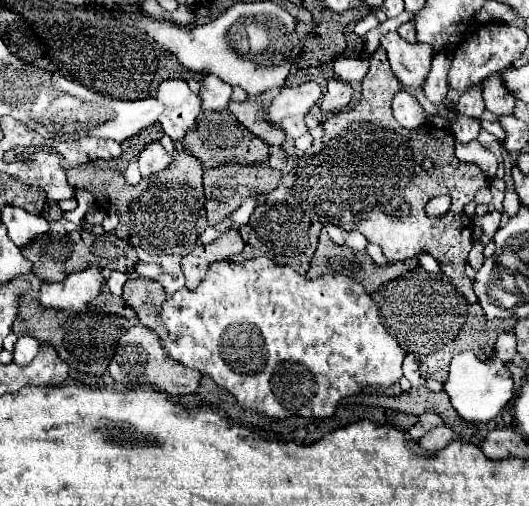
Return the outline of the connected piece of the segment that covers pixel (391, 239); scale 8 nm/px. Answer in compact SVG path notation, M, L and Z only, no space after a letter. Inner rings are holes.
M380 47L370 57L370 71L362 81L362 99L352 111L340 111L336 115L330 115L324 121L324 137L314 139L312 147L304 153L310 157L300 157L302 161L294 163L292 167L292 193L286 197L284 203L260 207L252 213L250 221L240 229L240 235L244 239L244 259L252 257L268 257L274 259L276 255L276 237L290 237L290 223L304 225L308 223L308 207L316 205L320 211L318 217L320 223L332 223L336 227L342 227L344 231L358 231L362 233L368 243L376 243L384 249L384 255L390 261L402 261L408 257L414 257L420 251L428 251L442 267L442 273L452 279L456 289L470 301L476 303L476 295L472 291L472 281L466 275L468 265L468 253L472 249L472 221L462 213L462 209L474 201L476 193L490 187L488 175L474 163L464 163L454 155L454 137L446 129L436 129L432 125L420 125L418 129L404 129L396 123L392 117L392 99L400 91L400 81L394 77L386 53ZM430 157L438 169L434 171L422 171L422 159ZM436 195L452 195L452 209L438 219L432 219L424 213L424 205L436 197Z

